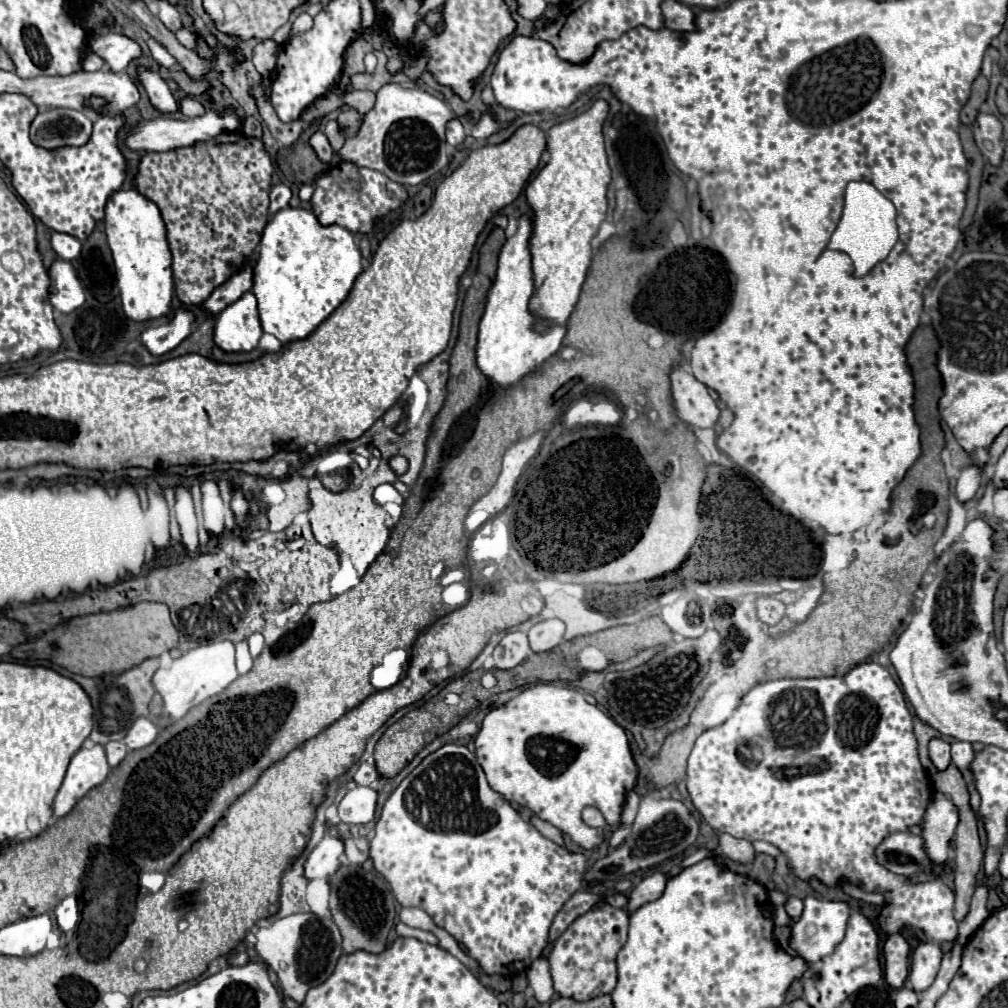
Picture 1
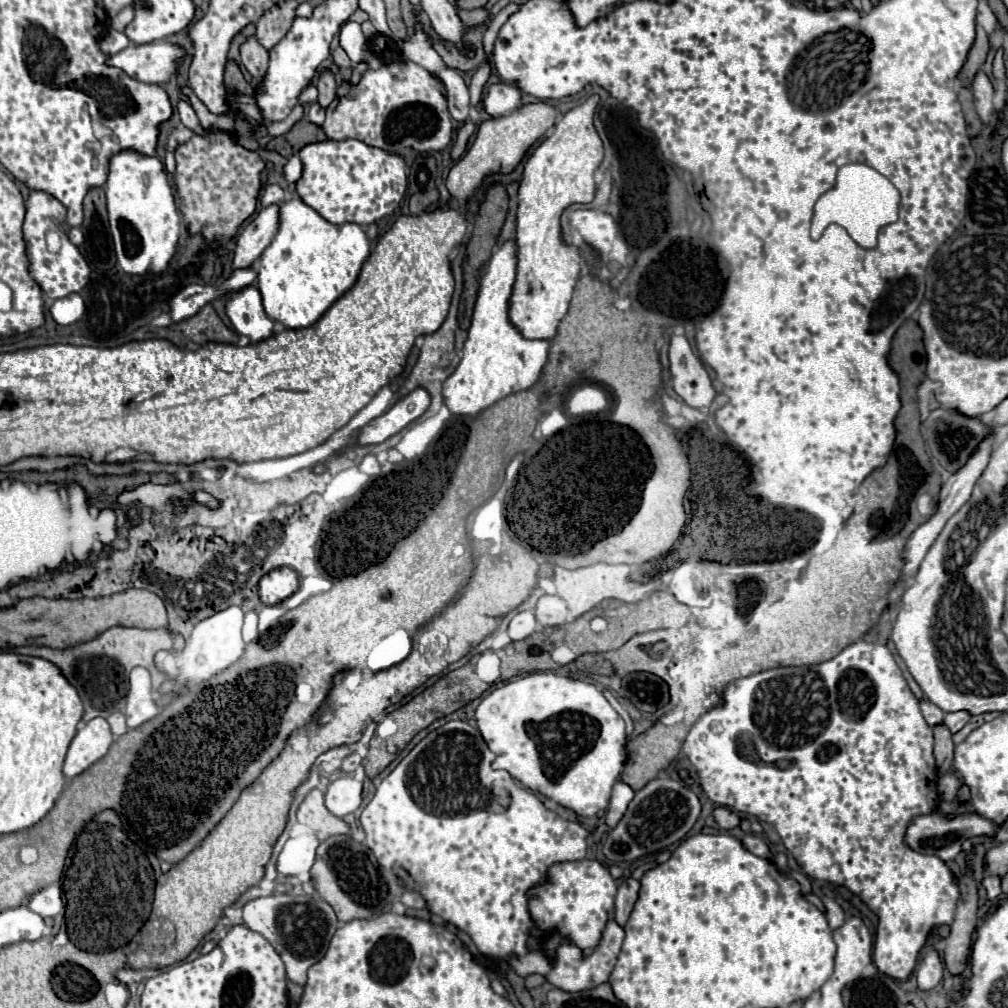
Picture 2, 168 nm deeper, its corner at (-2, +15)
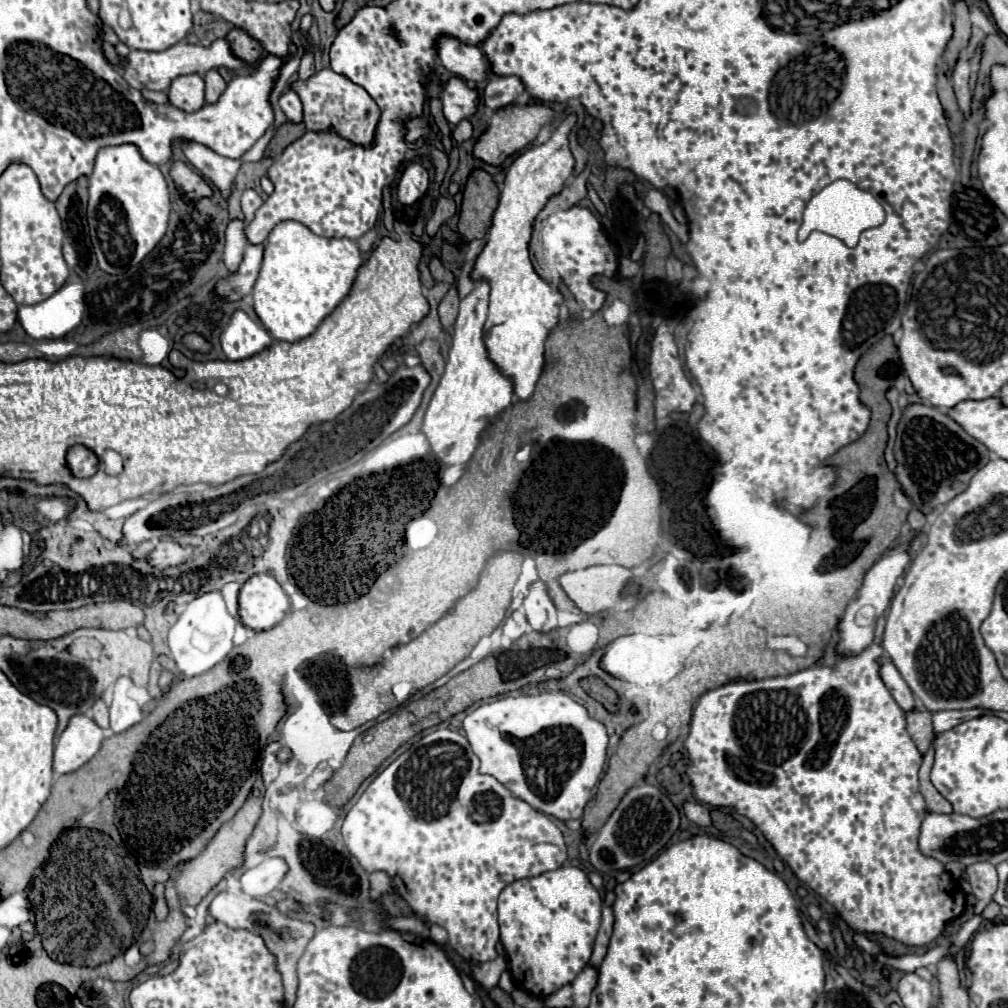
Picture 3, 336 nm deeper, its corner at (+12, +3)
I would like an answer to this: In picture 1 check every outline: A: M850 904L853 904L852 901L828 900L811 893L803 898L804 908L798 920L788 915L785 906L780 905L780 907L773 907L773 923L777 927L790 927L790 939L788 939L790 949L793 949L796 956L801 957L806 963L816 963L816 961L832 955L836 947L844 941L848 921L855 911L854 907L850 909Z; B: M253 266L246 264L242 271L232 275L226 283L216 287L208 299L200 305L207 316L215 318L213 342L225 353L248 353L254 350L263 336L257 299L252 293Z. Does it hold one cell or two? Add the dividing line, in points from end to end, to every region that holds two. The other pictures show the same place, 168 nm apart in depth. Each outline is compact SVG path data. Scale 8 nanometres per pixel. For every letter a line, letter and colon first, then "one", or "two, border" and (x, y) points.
A: one
B: two, border (251, 290), (247, 290), (236, 300), (228, 304), (215, 318)

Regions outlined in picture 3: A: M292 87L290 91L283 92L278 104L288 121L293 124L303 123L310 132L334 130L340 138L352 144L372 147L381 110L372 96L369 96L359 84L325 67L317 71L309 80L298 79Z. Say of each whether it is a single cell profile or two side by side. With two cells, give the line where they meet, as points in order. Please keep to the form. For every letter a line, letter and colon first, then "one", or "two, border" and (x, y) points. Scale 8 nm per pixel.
A: two, border (292, 90), (299, 97), (302, 105), (303, 122)

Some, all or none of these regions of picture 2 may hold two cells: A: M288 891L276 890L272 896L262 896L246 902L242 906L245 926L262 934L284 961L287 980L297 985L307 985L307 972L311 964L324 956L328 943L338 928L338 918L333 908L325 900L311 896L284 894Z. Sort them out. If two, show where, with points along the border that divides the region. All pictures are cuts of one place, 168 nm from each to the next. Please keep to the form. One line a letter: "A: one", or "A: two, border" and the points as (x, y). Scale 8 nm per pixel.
A: one

